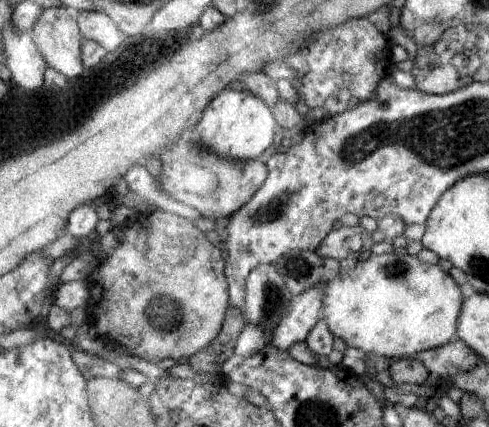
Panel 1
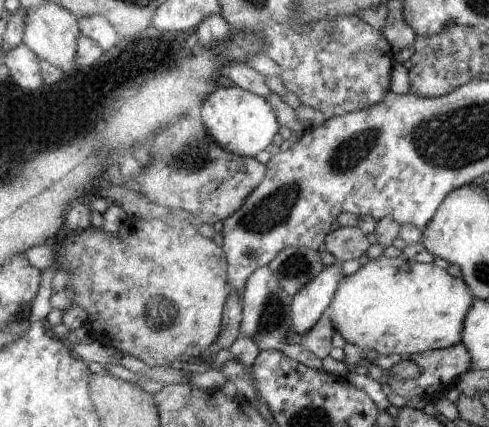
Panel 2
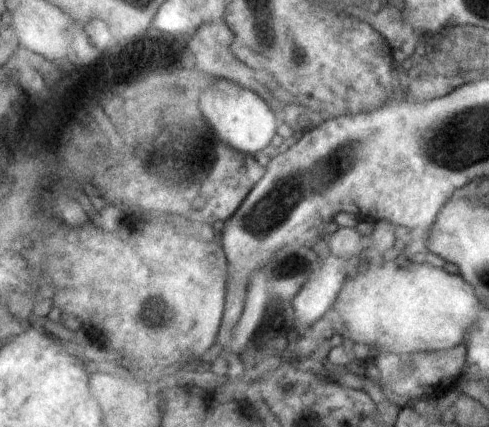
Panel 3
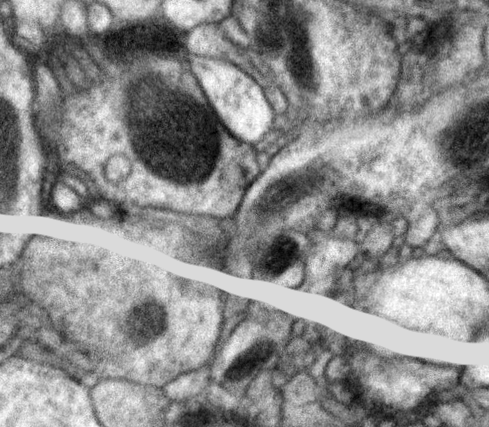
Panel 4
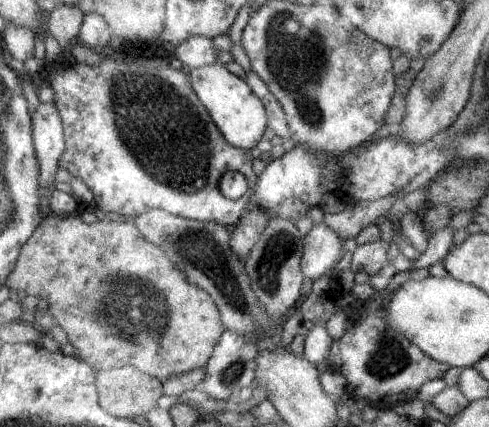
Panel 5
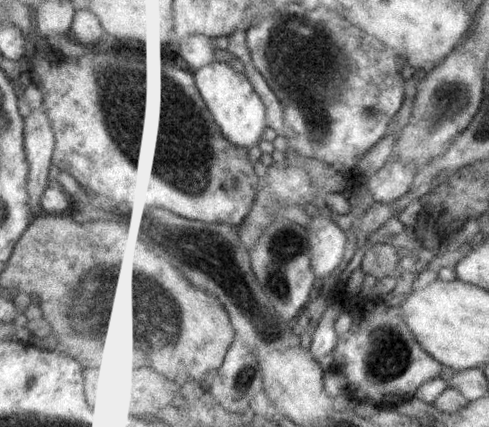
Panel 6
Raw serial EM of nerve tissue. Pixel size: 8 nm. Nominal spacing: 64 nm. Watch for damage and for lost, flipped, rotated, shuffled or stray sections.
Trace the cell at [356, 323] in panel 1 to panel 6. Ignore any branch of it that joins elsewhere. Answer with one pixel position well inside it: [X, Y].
[463, 328]

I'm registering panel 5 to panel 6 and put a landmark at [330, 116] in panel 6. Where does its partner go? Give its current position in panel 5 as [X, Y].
[325, 115]

